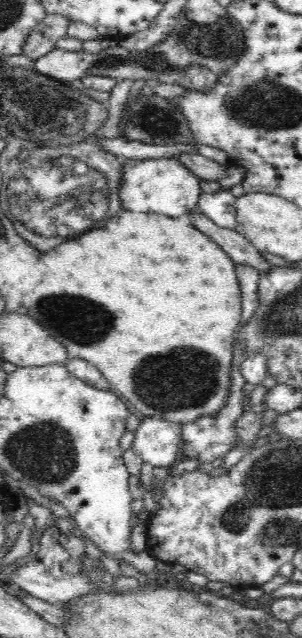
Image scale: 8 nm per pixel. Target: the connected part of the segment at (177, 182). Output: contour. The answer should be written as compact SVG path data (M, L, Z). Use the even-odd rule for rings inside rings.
M175 158L158 159L122 159L123 183L119 189L119 198L123 209L134 212L163 214L169 218L189 215L198 207L201 186L200 179L191 173L185 164Z

